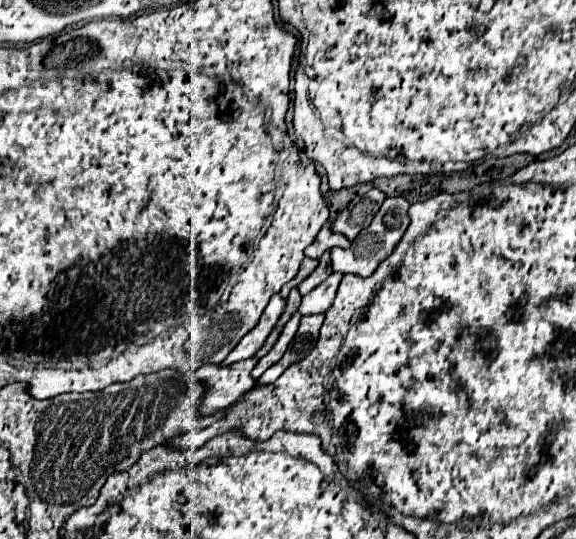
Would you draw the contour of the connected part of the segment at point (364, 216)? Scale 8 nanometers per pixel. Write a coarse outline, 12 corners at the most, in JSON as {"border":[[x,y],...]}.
{"border":[[371,188],[349,202],[331,228],[355,240],[379,212],[385,192]]}

